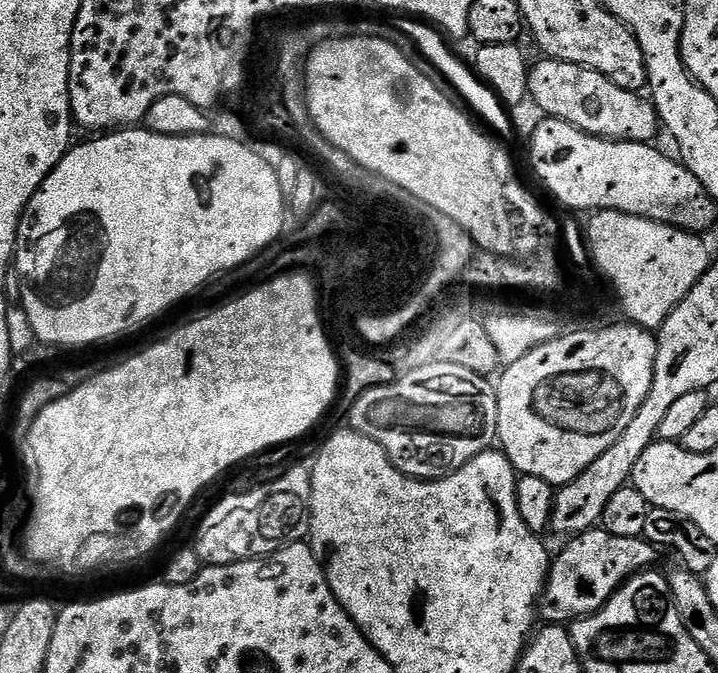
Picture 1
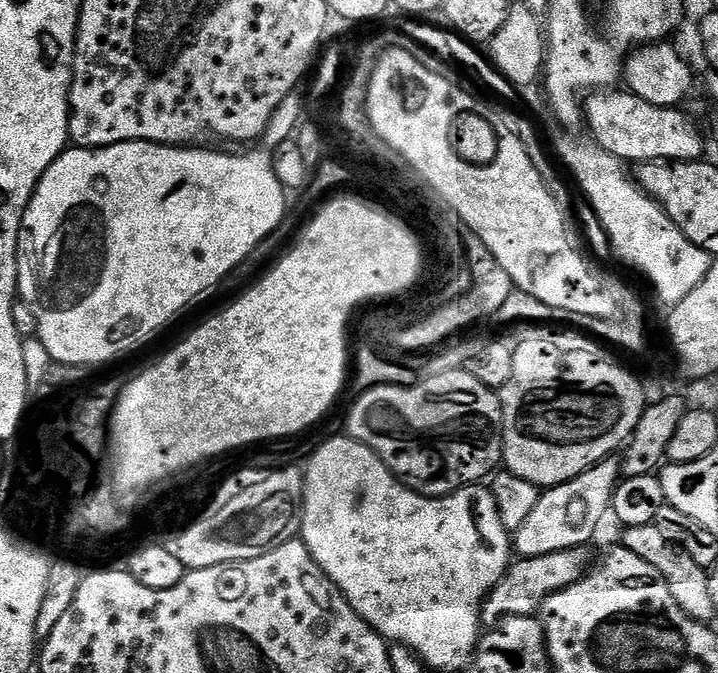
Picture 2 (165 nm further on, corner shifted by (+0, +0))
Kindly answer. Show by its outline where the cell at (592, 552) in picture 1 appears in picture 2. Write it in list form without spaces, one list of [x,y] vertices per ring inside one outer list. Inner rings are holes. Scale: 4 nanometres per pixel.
[[[587,547],[571,548],[570,550],[558,550],[554,554],[542,554],[541,556],[526,556],[517,559],[509,564],[508,573],[494,586],[494,590],[484,600],[482,609],[482,620],[485,625],[495,626],[507,616],[536,616],[540,607],[544,605],[544,599],[566,586],[582,579],[589,570],[590,559],[588,560]]]

